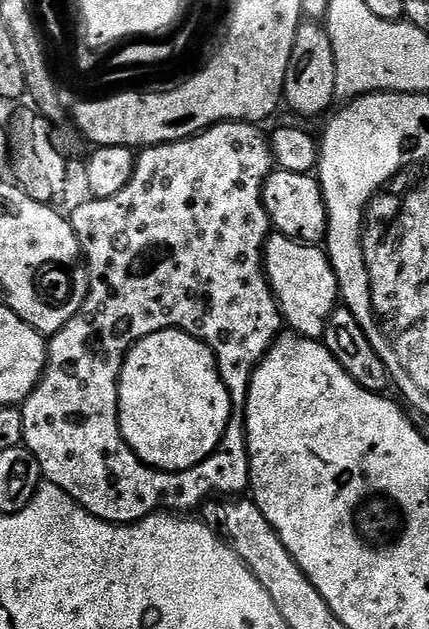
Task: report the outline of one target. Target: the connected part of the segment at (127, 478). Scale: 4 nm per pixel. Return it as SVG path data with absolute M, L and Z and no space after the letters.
M219 123L215 127L209 127L205 131L200 131L198 135L192 135L190 139L183 139L179 143L166 143L165 145L157 145L156 147L145 147L138 152L135 160L135 172L133 177L129 177L129 183L125 185L125 189L121 189L121 193L115 194L114 197L105 197L104 199L92 199L88 198L87 203L83 203L80 207L75 207L72 211L69 211L69 218L71 220L71 228L73 233L77 237L79 242L79 248L83 251L83 262L87 269L87 280L89 281L89 289L87 290L87 296L85 301L81 305L81 309L77 309L77 313L70 319L69 322L63 326L57 334L50 336L47 345L47 367L43 370L43 375L39 379L39 383L33 389L33 393L21 404L21 410L23 413L23 443L28 451L33 453L33 457L39 462L39 470L45 476L46 482L57 485L66 493L72 501L80 503L80 505L90 513L95 515L98 519L104 519L107 523L121 524L121 523L136 523L138 519L144 519L146 515L153 515L159 512L167 513L191 513L194 507L199 507L206 501L210 495L219 495L215 497L235 497L240 493L246 492L251 485L251 470L249 469L249 457L247 456L247 432L245 430L245 419L242 414L235 413L231 416L231 420L228 421L228 427L224 431L224 437L217 445L214 452L211 455L205 457L199 464L193 465L191 468L187 468L184 471L162 471L161 469L150 467L145 463L133 451L133 449L126 443L122 437L121 429L118 425L118 387L119 387L119 374L122 372L123 362L126 360L126 355L132 353L136 349L139 341L144 341L150 336L155 336L156 333L161 333L162 330L169 330L175 328L177 330L184 331L187 334L191 334L197 339L197 341L204 342L209 347L211 353L216 357L216 369L219 371L220 379L225 385L225 389L228 390L229 397L231 398L232 405L235 409L243 409L247 406L247 390L251 384L251 378L255 372L255 366L263 360L263 354L269 350L271 344L279 338L281 332L284 330L285 324L283 321L283 314L279 311L279 306L275 303L275 294L271 292L271 286L267 280L267 275L263 272L263 246L267 244L268 235L272 234L273 228L271 226L271 218L265 213L265 207L263 205L263 183L268 177L270 177L273 170L273 160L271 158L271 145L266 134L262 135L259 132L260 128L253 123Z

